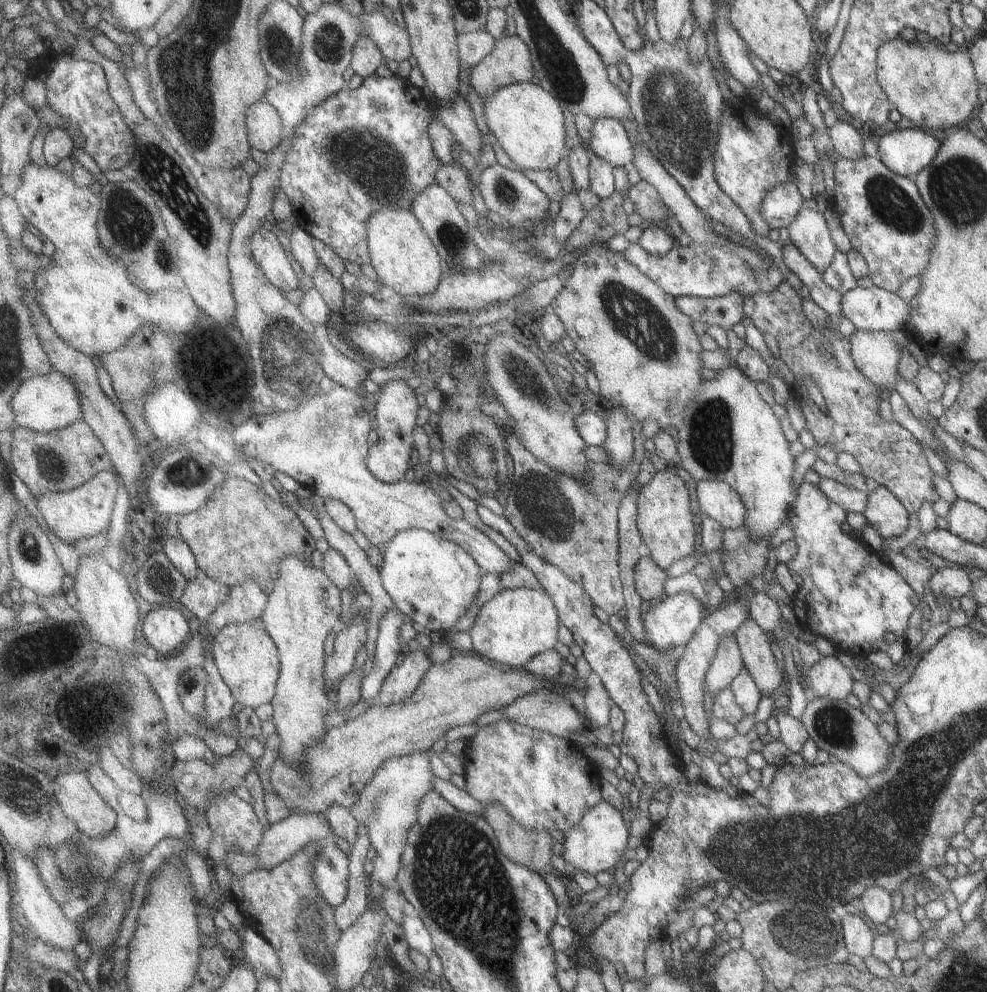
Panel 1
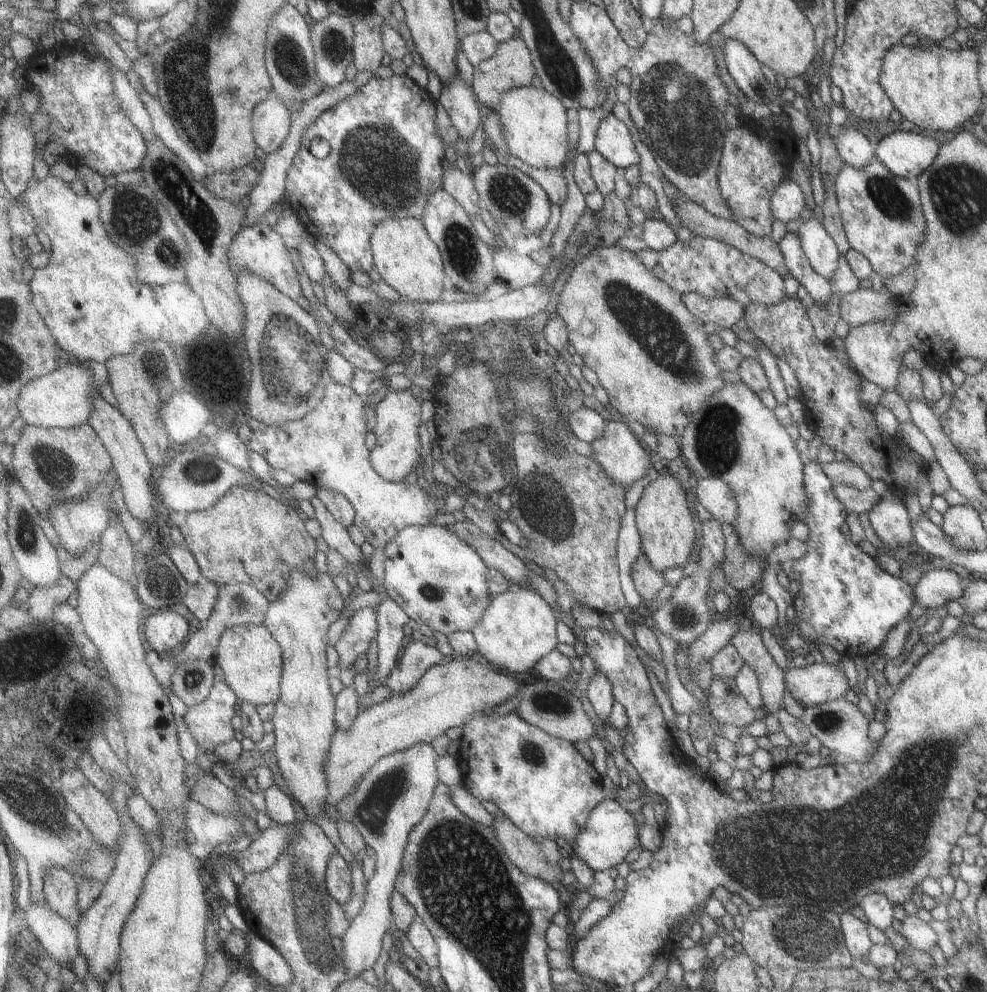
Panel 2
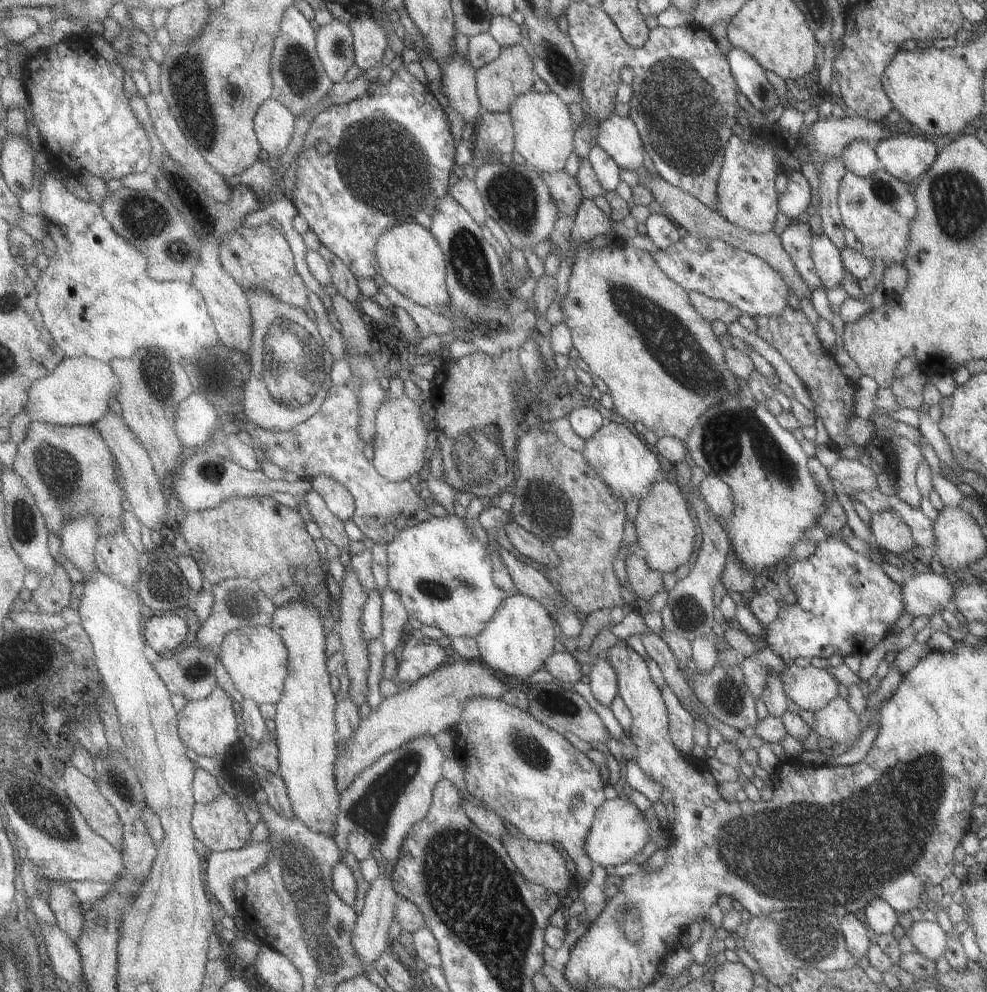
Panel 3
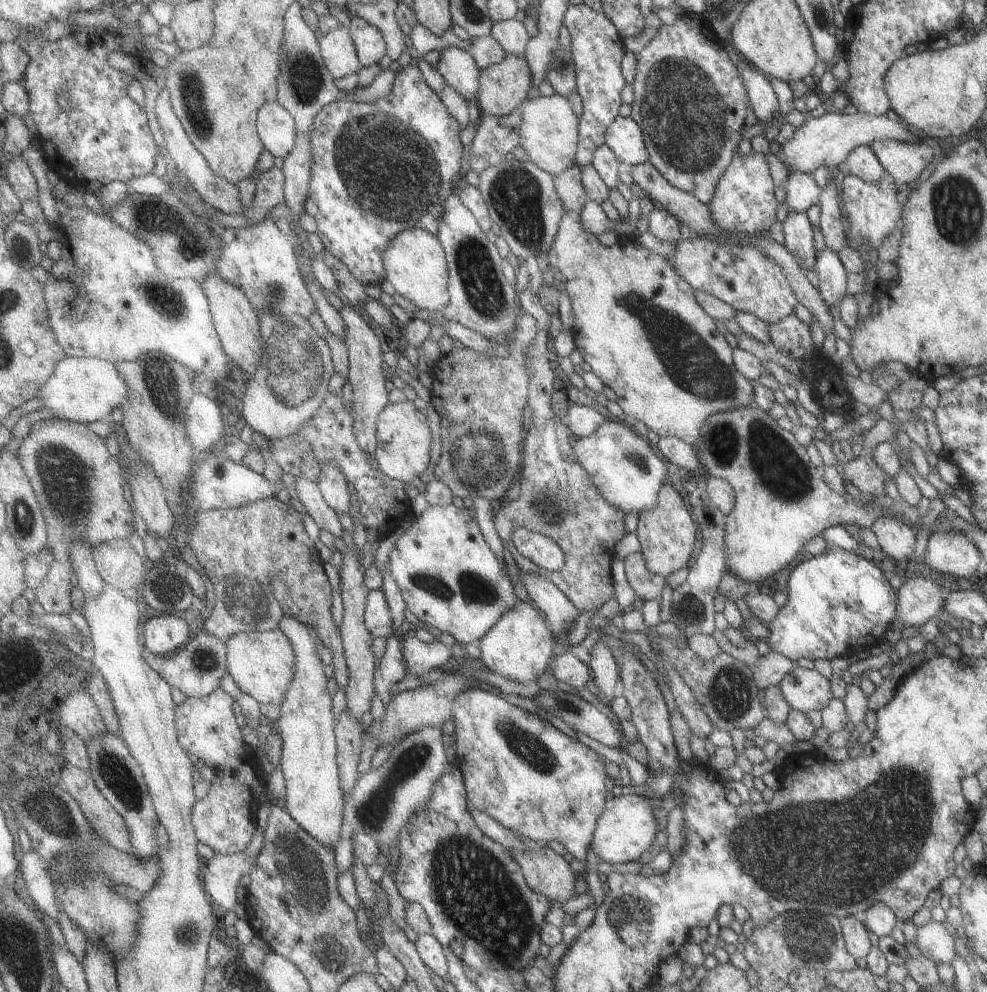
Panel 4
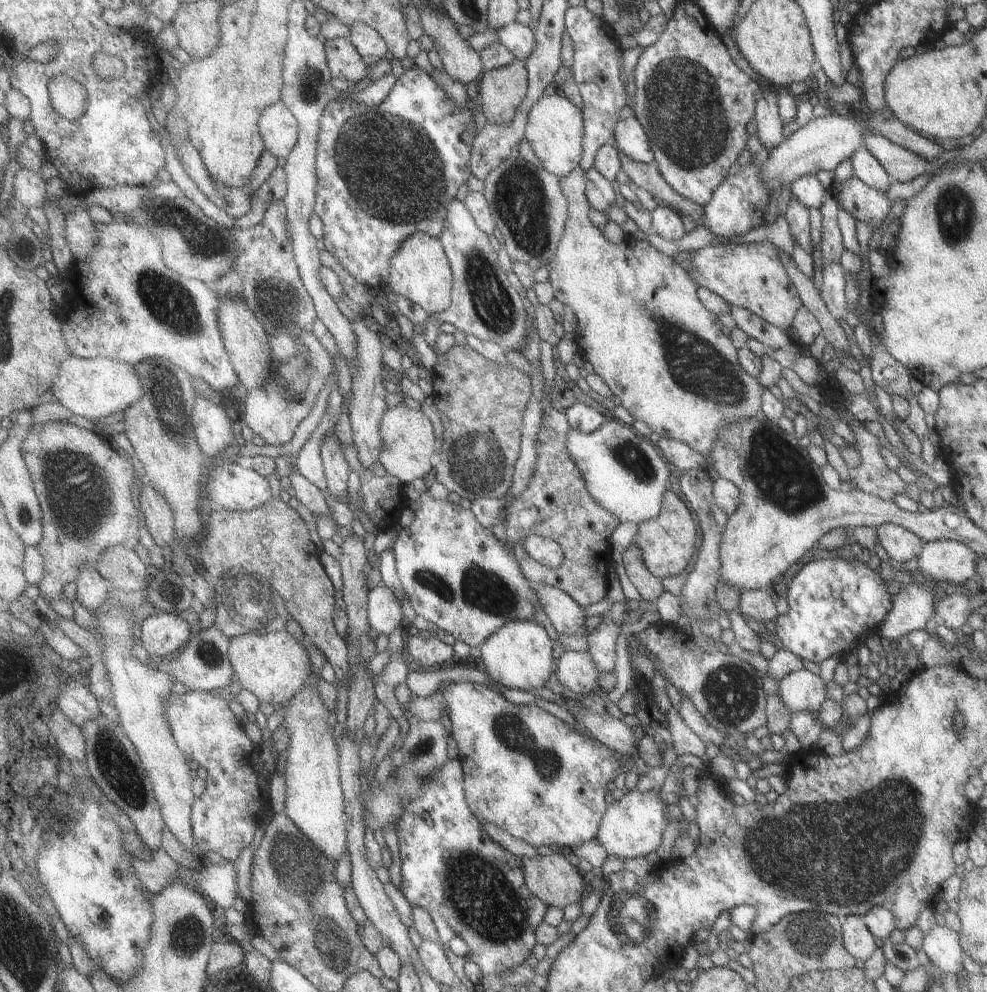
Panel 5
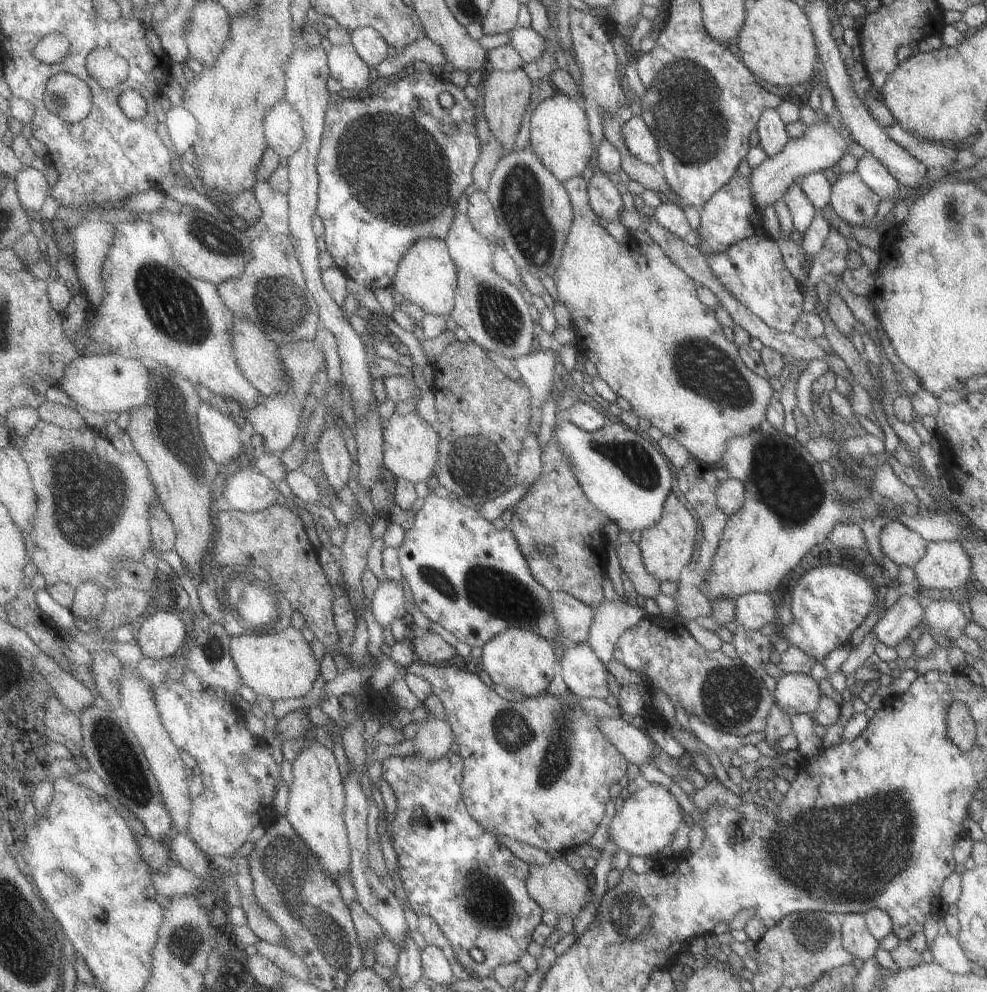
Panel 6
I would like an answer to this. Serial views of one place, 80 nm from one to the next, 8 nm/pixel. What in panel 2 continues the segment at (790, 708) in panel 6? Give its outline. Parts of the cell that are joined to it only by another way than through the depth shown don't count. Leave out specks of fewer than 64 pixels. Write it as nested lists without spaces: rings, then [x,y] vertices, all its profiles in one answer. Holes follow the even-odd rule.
[[[813,663],[803,668],[791,665],[787,669],[784,687],[802,708],[838,699],[848,688],[840,664]]]

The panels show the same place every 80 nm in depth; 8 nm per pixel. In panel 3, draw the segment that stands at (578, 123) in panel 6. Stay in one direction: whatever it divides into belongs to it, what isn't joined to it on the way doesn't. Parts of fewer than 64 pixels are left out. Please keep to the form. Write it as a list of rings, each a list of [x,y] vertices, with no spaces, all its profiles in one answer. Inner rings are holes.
[[[530,89],[526,94],[513,98],[507,110],[513,130],[513,150],[529,167],[538,172],[555,173],[562,171],[567,157],[574,152],[574,128],[567,106],[551,91],[535,92]]]

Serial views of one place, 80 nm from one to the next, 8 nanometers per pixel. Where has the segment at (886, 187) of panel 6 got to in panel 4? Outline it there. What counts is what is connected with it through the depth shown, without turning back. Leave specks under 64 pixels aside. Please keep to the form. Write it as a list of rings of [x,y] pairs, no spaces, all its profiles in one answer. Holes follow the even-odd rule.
[[[858,145],[845,156],[839,169],[863,180],[864,182],[877,182],[885,173],[875,154],[871,151],[870,145]]]

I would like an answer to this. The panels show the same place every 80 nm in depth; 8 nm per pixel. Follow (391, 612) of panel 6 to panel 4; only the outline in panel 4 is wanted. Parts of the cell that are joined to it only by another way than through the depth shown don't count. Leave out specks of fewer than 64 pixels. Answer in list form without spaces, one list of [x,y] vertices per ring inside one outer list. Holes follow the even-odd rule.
[[[381,588],[370,592],[364,618],[367,630],[374,636],[389,638],[393,635],[395,620]]]

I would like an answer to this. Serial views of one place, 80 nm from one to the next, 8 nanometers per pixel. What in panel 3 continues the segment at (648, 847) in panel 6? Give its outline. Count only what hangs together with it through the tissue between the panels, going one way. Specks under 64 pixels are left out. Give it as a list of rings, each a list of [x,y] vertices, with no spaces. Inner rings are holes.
[[[613,791],[597,806],[592,824],[585,834],[583,850],[592,866],[609,869],[629,862],[635,854],[640,853],[648,842],[649,832],[649,826],[636,806],[627,797]]]

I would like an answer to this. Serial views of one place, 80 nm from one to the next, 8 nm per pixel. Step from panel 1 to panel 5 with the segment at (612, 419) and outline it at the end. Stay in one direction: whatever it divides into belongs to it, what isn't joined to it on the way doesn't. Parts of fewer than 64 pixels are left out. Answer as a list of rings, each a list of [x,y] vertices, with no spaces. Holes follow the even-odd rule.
[[[613,419],[593,432],[581,434],[570,430],[565,436],[569,459],[579,470],[589,497],[601,508],[609,510],[619,523],[641,522],[659,513],[663,492],[668,488],[669,470],[659,452],[639,435],[631,425]]]

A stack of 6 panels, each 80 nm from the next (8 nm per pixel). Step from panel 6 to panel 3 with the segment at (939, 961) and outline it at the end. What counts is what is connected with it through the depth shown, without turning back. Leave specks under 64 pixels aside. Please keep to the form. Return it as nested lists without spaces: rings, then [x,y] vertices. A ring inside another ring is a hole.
[[[923,919],[913,921],[904,936],[909,939],[915,951],[925,958],[936,961],[940,956],[943,957],[947,938],[945,938],[944,929],[937,922]]]

